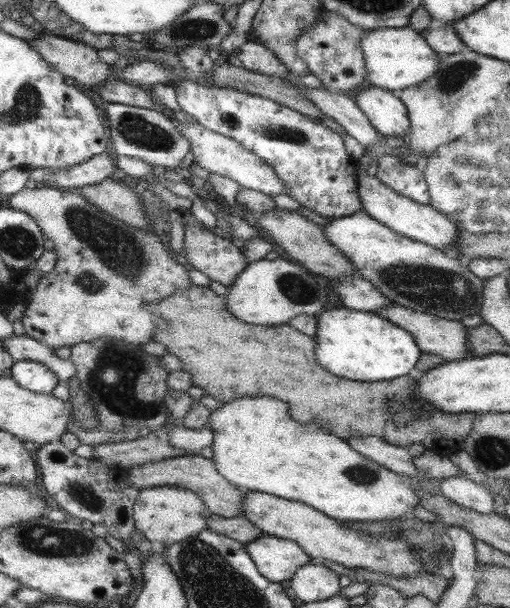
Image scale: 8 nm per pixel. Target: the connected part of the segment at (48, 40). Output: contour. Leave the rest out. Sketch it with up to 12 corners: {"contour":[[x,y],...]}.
{"contour":[[45,33],[28,43],[84,86],[113,76],[90,45]]}

